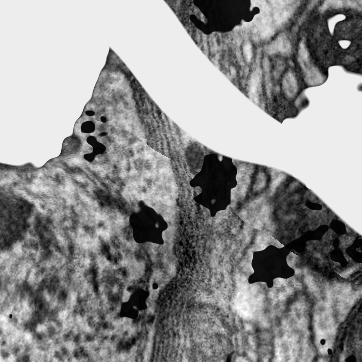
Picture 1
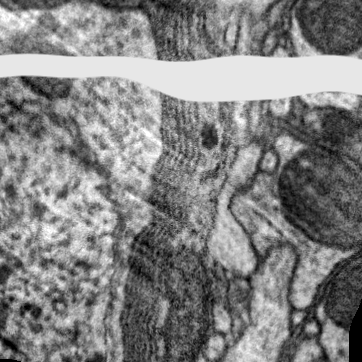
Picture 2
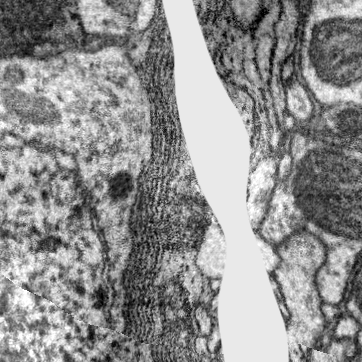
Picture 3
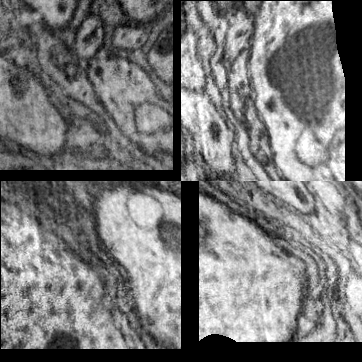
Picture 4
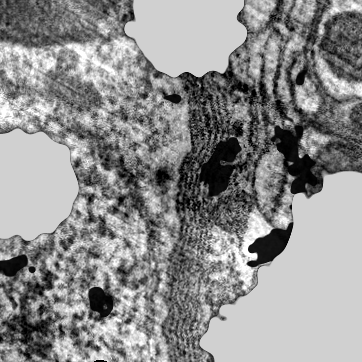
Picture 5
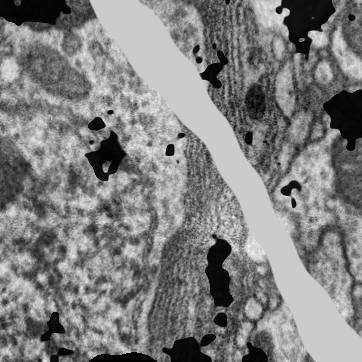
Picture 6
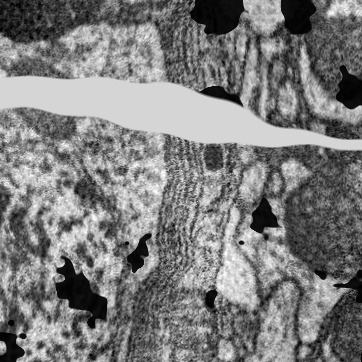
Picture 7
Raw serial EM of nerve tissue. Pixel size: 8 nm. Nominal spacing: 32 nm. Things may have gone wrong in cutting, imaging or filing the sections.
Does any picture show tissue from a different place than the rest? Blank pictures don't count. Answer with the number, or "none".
4

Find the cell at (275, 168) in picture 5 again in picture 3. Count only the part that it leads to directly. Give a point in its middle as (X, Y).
(263, 177)

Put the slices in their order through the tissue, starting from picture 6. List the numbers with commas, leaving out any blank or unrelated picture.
6, 1, 7, 2, 5, 3

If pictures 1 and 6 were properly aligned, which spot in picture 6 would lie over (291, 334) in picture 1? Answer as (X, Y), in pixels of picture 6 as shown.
(325, 261)

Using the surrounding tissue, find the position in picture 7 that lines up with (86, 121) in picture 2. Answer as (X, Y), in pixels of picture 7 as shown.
(91, 158)

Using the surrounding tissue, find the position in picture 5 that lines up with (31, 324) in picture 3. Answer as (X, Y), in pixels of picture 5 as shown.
(39, 302)

